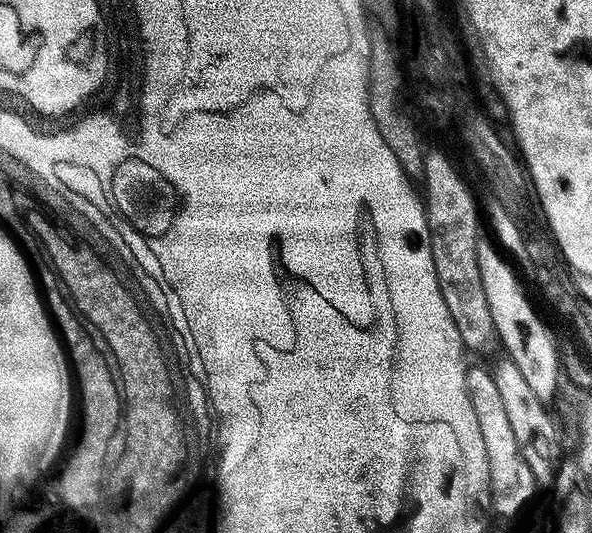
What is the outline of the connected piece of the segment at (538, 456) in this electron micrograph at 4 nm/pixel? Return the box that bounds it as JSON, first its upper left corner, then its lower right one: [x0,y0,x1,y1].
[493,359,562,489]

